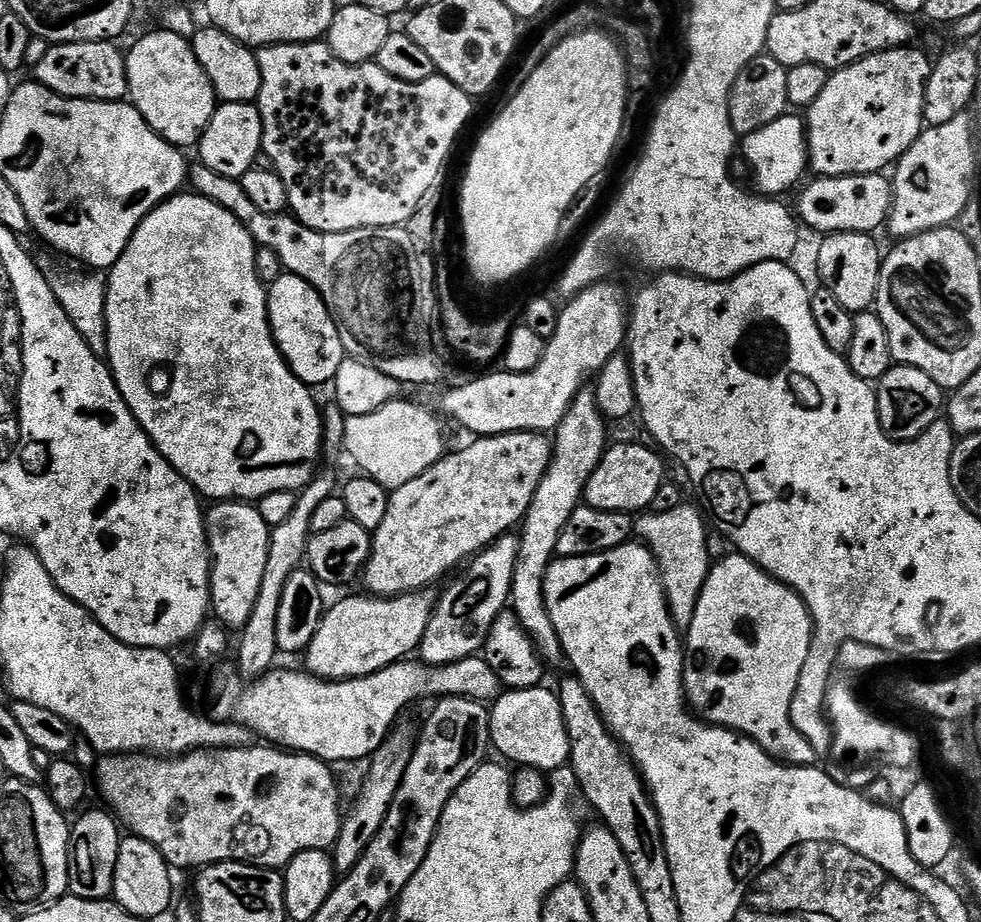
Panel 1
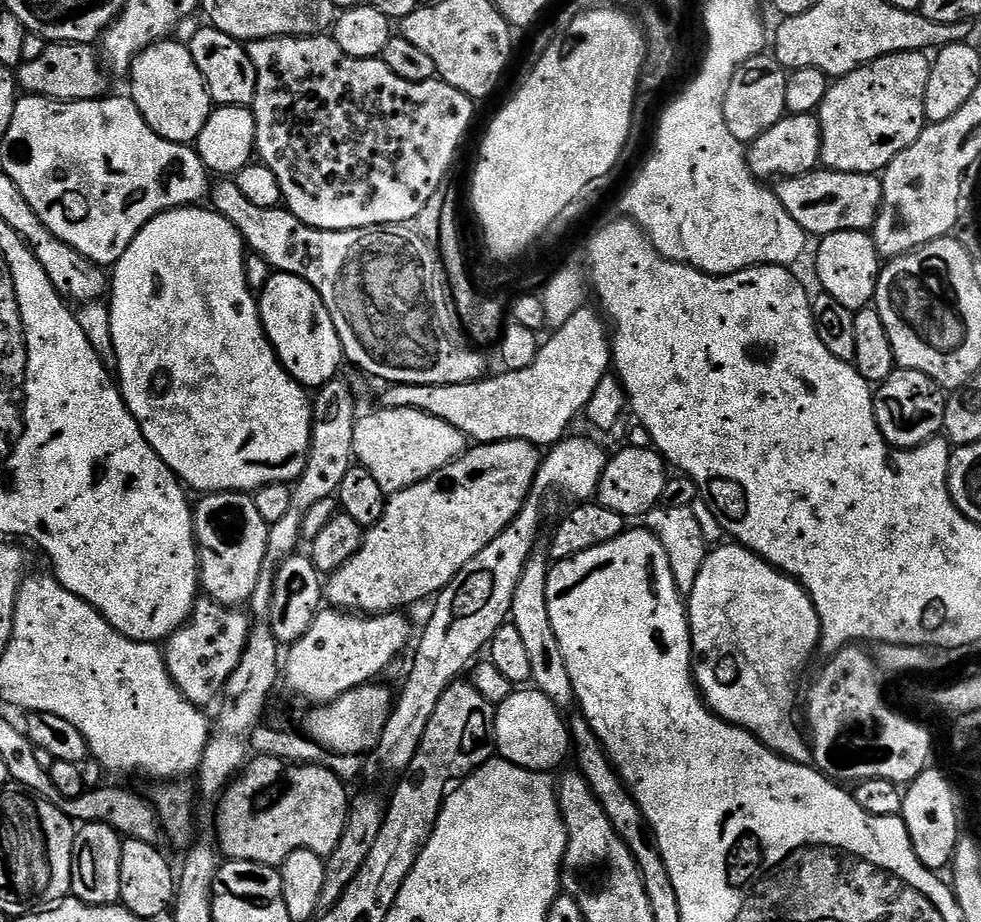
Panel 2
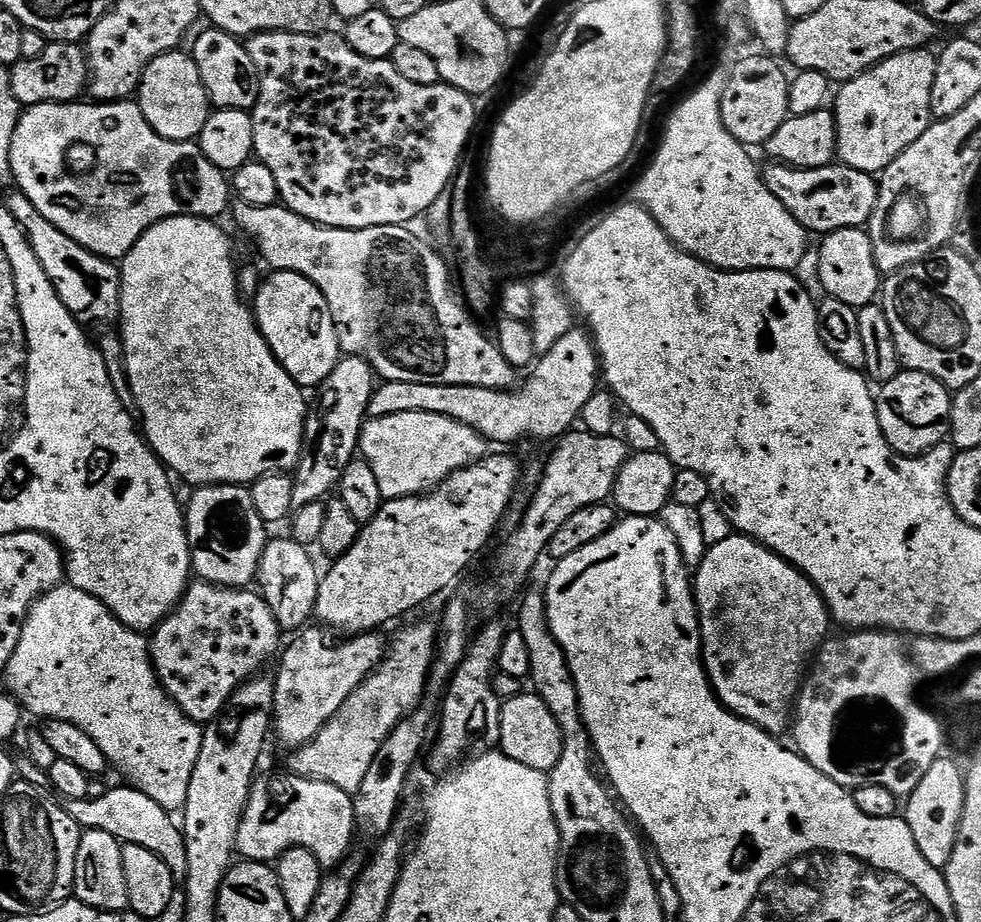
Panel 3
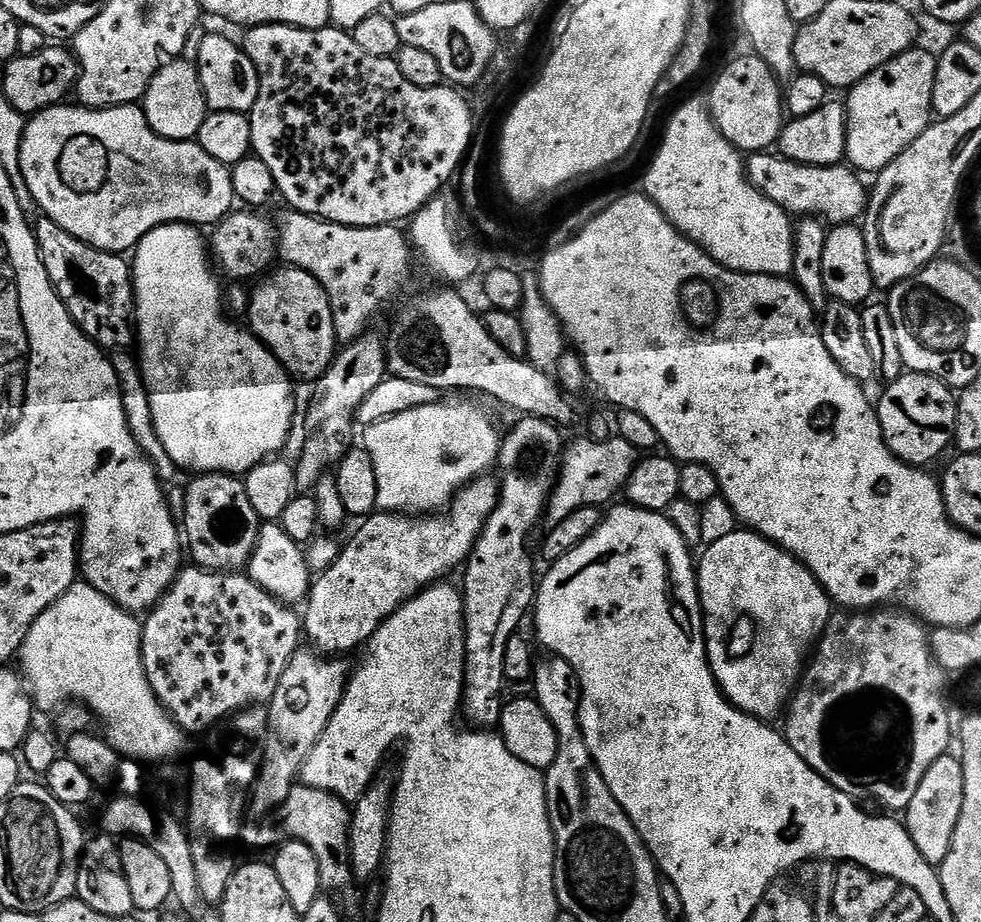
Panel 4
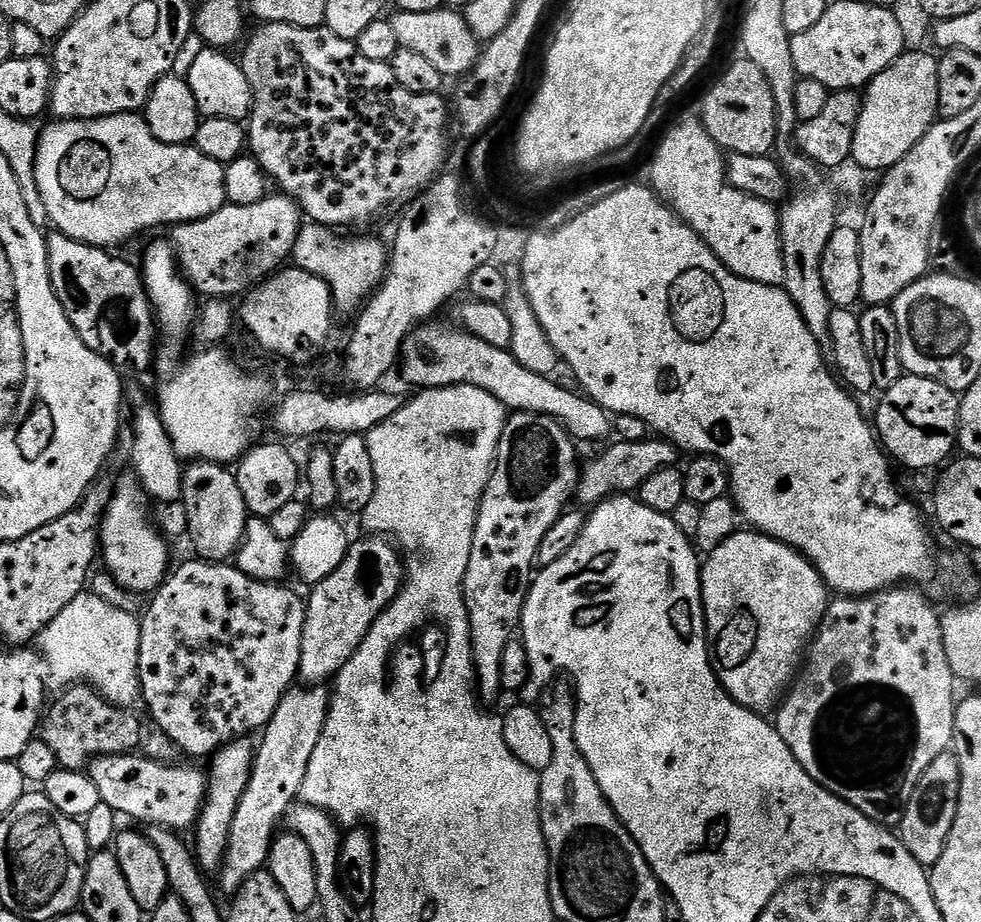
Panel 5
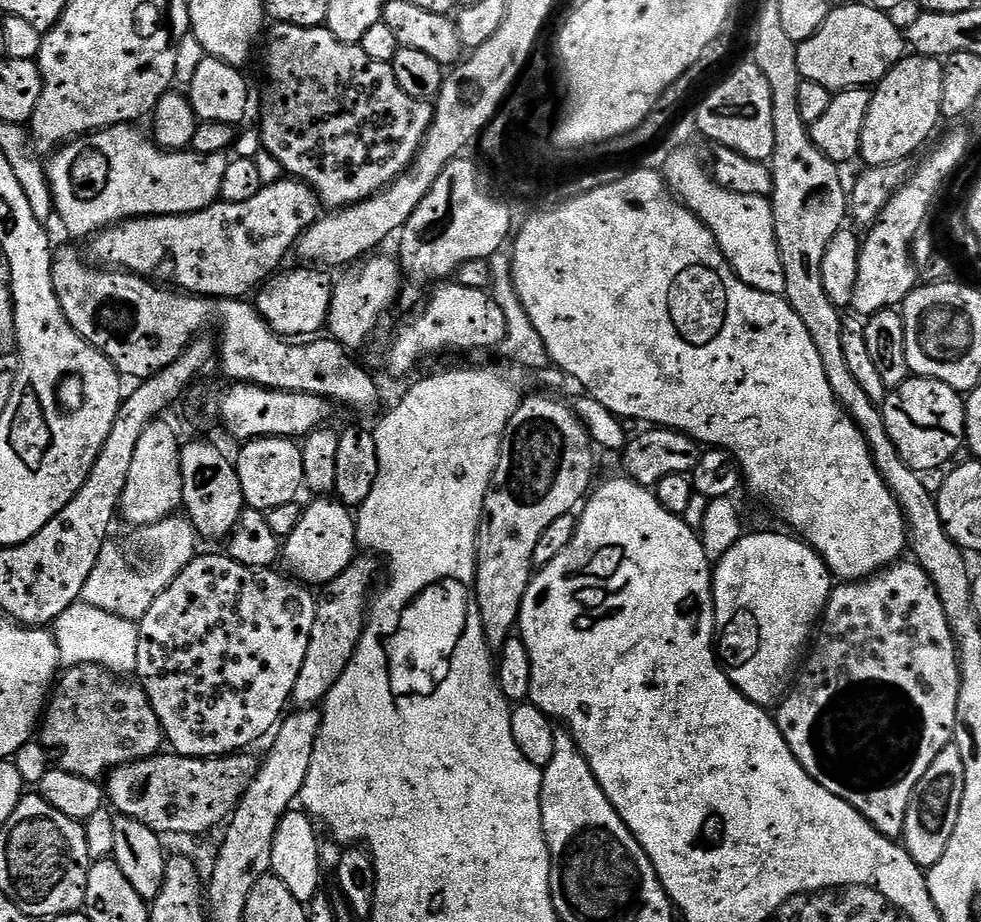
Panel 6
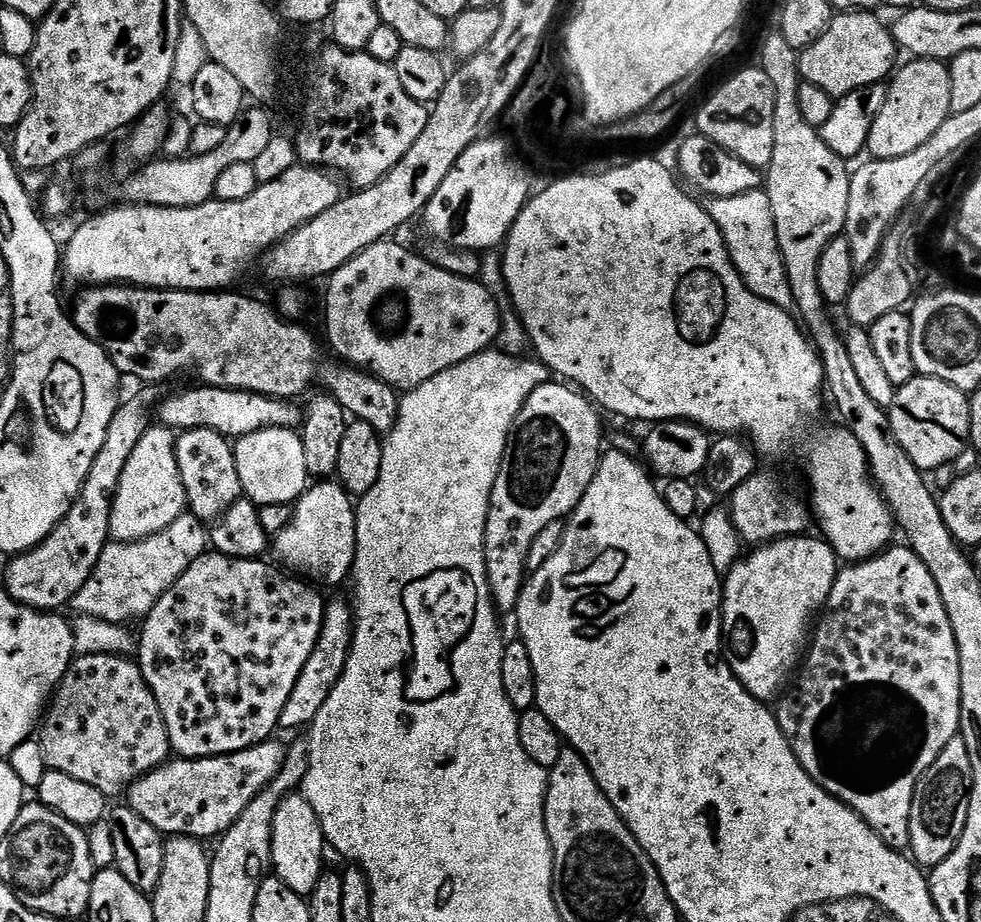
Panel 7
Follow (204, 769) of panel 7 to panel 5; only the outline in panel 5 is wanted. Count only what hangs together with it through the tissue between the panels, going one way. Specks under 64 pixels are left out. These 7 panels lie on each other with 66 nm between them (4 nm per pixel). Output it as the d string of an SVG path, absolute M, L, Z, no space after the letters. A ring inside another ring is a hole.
M123 752L92 757L86 771L94 786L98 786L100 802L112 807L121 817L142 820L146 826L161 824L173 830L191 829L204 809L208 778L201 769L199 772L188 764L176 763L158 760L147 754Z

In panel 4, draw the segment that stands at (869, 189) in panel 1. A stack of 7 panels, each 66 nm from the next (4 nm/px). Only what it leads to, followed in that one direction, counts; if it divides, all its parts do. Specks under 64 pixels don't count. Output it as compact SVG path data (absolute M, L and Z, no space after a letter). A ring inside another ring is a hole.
M768 150L751 153L746 160L746 171L753 186L770 198L770 202L782 206L784 212L796 218L819 218L832 226L851 224L863 217L870 192L851 167L831 164L825 168L815 168L772 154Z

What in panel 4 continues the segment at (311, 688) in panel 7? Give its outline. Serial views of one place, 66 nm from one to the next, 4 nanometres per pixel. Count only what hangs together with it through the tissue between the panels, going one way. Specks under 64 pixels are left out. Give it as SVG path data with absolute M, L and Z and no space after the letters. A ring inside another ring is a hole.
M485 474L480 477L479 480L473 480L472 483L467 484L464 489L457 492L456 497L452 499L451 507L447 509L446 515L448 517L445 520L436 520L440 518L433 518L431 515L424 514L412 514L412 515L404 515L398 512L382 512L377 511L375 514L367 517L363 521L364 524L360 529L357 530L356 533L353 534L352 537L349 538L348 544L346 543L341 547L340 553L338 554L338 558L336 561L329 566L326 571L319 573L313 579L312 582L312 590L308 593L308 599L306 601L306 607L303 609L305 612L302 612L302 632L306 637L307 643L308 640L313 649L317 653L323 654L328 658L340 658L345 654L343 652L352 652L356 647L367 645L368 641L372 639L372 635L375 634L382 625L384 625L385 620L389 620L395 612L402 607L408 600L413 600L417 594L423 592L425 588L433 587L437 582L443 581L445 578L448 578L448 575L451 574L452 571L459 569L461 565L467 561L468 556L472 552L472 548L476 544L476 540L482 534L482 530L486 526L486 522L490 518L490 514L496 508L496 504L500 501L500 486L499 483L495 479L491 480L491 475Z

